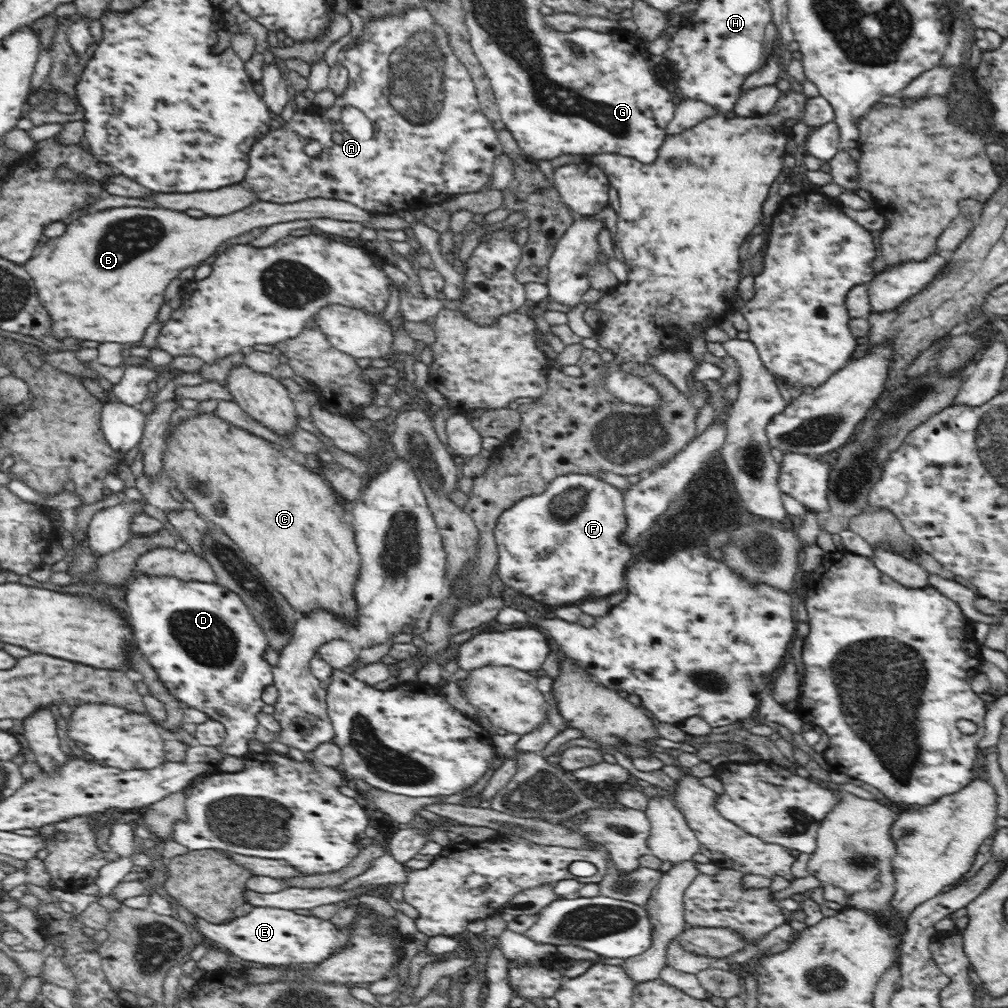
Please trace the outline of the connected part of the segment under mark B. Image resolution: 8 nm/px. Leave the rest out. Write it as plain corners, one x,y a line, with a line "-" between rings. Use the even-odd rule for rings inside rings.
312,198
294,202
294,204
275,204
261,201
249,208
232,212
226,216
208,216
194,218
185,212
164,210
164,208
108,208
93,214
86,213
76,219
66,221
65,232
56,238
47,238
34,255
24,264
38,293
38,301
44,305
52,317
52,337
61,339
96,340
96,342
120,342
135,344
142,341
146,328
156,320
158,311
165,301
165,290
172,280
190,266
199,266
209,256
215,256
215,250
225,240
244,234
255,228
267,228
278,222
290,220
310,220
310,218
334,218
346,222
360,222
376,230
392,230
401,234
401,230
410,226
398,215
380,215
368,212
358,206
338,200

